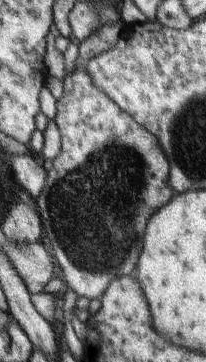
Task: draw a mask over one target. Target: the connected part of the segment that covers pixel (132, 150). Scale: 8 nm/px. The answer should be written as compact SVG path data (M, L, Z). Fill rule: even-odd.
M87 69L73 73L64 81L63 97L58 101L58 123L61 137L61 148L59 155L55 157L55 163L49 171L48 180L43 190L43 195L36 199L38 213L41 216L42 224L45 233L49 238L53 255L59 263L64 281L66 285L76 293L77 296L84 295L89 299L101 299L112 281L121 276L133 276L137 273L137 261L140 259L139 253L145 247L145 227L149 223L149 219L153 217L153 213L157 213L159 209L167 206L175 197L176 192L171 186L170 175L172 173L172 163L168 161L168 155L165 153L164 147L161 145L160 139L144 125L136 120L132 115L129 115L125 110L121 109L107 94L96 84L90 76Z

